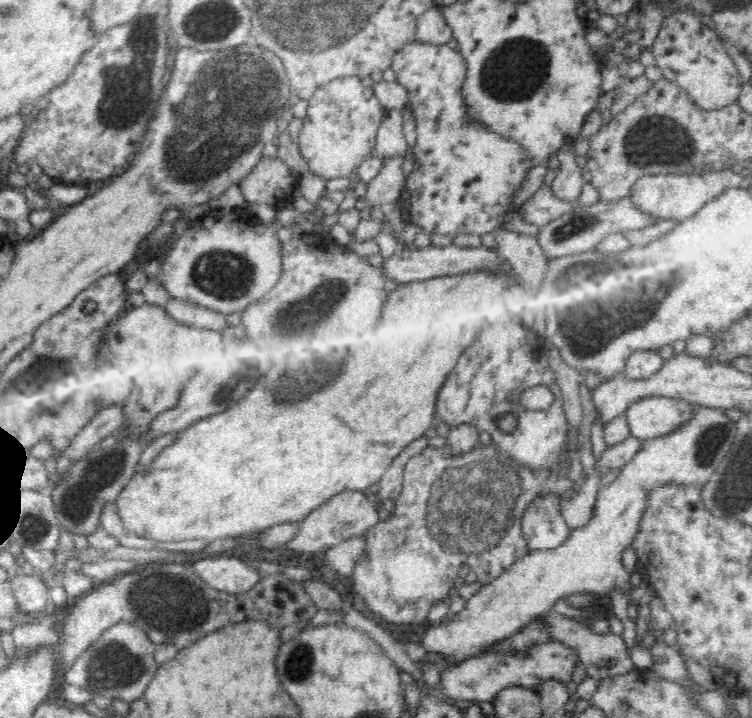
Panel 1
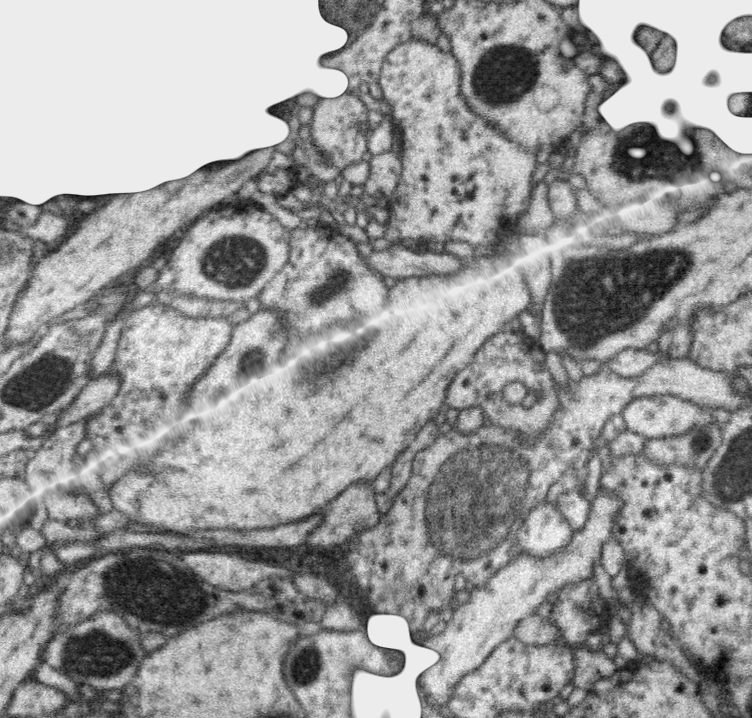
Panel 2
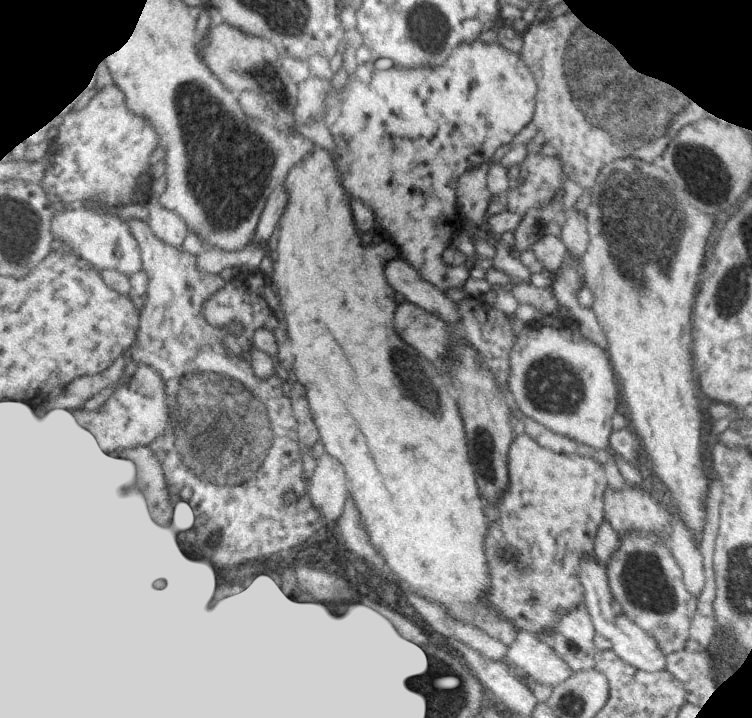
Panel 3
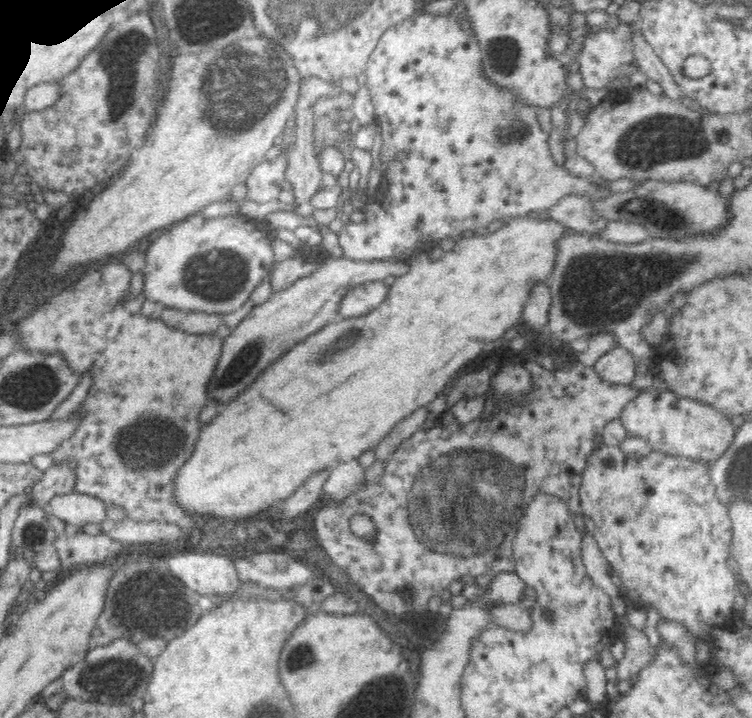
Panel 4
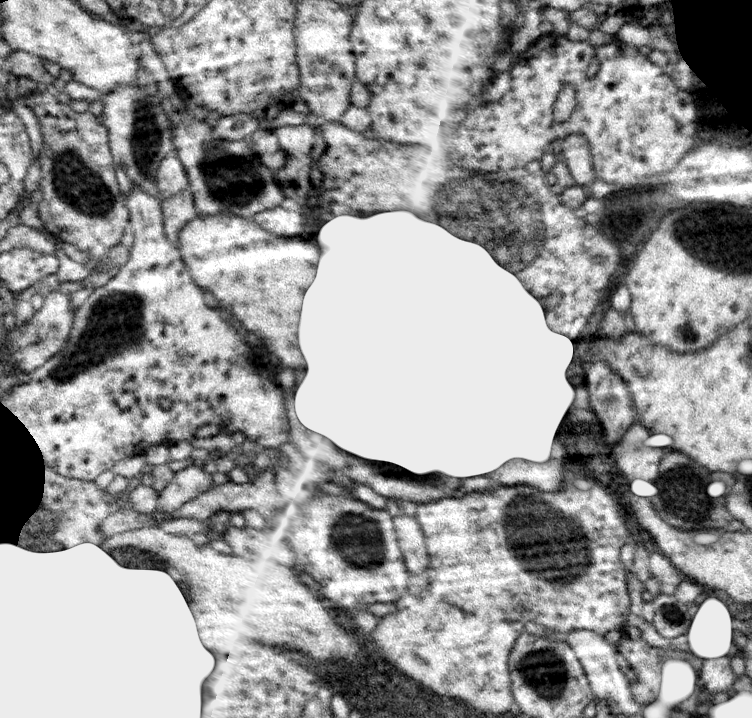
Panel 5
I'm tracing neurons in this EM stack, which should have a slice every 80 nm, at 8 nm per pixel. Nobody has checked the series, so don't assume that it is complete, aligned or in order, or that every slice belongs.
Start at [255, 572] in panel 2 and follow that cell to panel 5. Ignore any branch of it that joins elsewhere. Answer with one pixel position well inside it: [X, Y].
[637, 454]

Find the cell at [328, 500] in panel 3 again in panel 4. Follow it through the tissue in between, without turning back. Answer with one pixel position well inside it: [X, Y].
[346, 476]

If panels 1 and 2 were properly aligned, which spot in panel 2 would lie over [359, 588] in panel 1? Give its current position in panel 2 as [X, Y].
[364, 594]

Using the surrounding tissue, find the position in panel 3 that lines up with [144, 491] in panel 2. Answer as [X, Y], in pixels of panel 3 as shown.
[490, 610]

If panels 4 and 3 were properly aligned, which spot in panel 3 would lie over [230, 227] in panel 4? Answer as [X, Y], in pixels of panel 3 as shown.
[574, 342]

